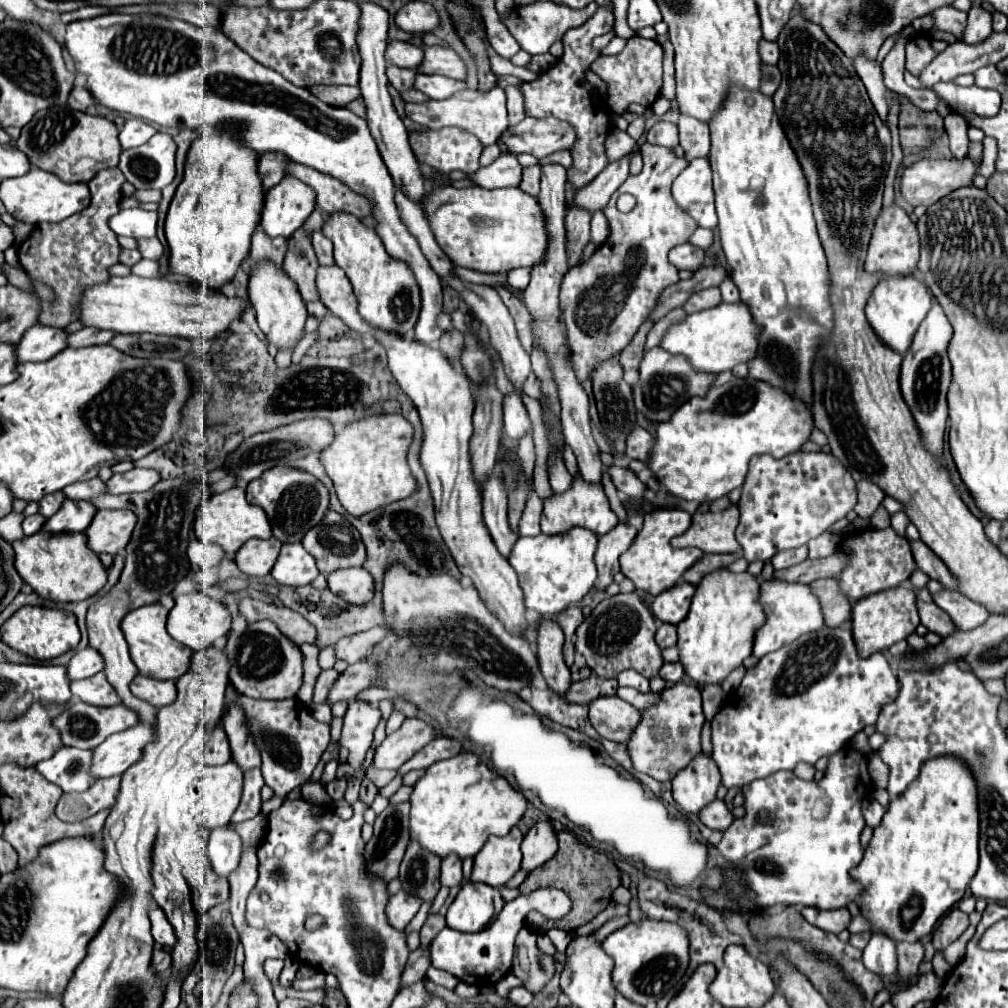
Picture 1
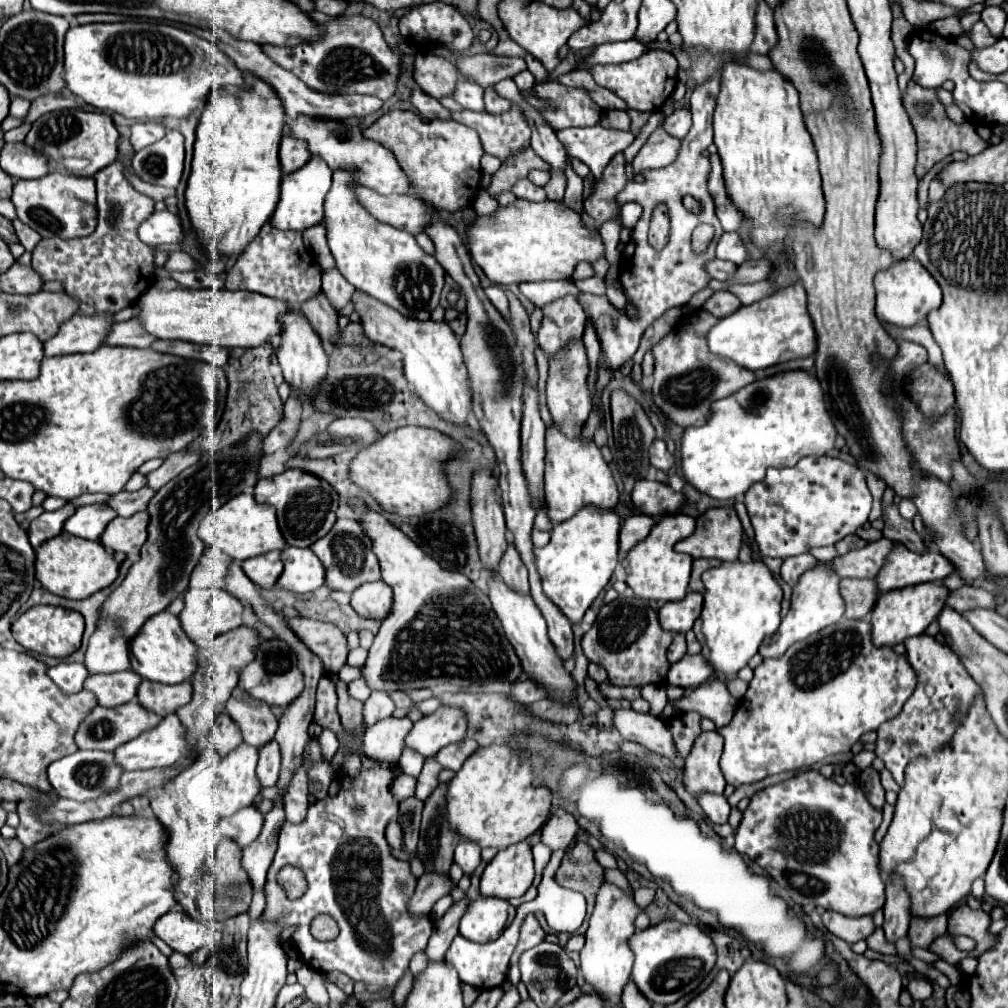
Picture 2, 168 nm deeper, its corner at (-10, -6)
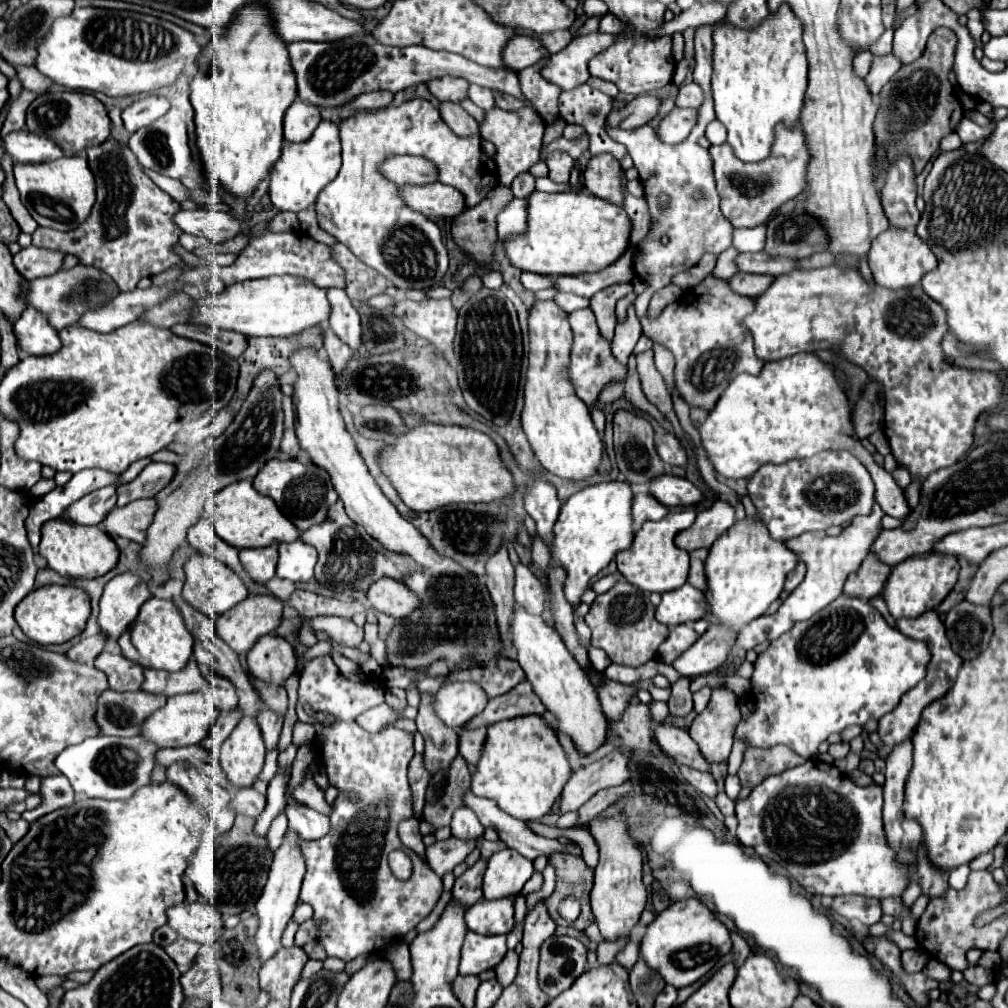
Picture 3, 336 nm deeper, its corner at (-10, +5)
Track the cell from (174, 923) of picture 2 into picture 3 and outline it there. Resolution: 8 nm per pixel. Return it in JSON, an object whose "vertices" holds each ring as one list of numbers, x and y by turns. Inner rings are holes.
{"vertices":[[182,902,168,910,168,926,198,944,214,944,222,932,222,916,208,902]]}

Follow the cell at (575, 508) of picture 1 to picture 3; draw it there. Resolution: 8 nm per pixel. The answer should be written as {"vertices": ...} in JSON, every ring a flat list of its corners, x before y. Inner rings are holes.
{"vertices":[[554,300,536,302,528,314,528,372,524,386,522,430,540,460,540,464,566,480,584,480,598,472,602,458,602,440,594,428,588,406,576,396,568,376,572,330,568,314]]}

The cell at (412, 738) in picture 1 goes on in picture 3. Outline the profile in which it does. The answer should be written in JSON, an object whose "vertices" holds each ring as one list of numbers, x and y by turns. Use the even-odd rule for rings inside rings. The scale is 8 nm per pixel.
{"vertices":[[450,682,436,692,434,710,444,724,450,728,460,728,472,716,478,716,488,704,488,694,476,682]]}

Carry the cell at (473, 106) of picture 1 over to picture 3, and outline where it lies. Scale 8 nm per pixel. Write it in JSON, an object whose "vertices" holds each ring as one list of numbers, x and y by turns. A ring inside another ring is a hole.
{"vertices":[[528,106,508,112,494,108,486,112,484,122,480,122,482,138,492,142,496,146,496,164,498,164,498,176,504,186,510,186,510,182,520,174,530,170,540,160,540,146,542,146,542,134,544,134,544,122,542,118]]}

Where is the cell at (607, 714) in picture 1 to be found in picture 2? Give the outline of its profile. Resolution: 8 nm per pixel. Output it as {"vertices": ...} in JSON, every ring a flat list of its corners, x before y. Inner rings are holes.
{"vertices":[[616,709,612,723,624,739,634,741,650,749,652,753,670,759,676,767,682,769,680,759,676,759,676,751,672,751,672,735,660,717,638,713,634,709]]}

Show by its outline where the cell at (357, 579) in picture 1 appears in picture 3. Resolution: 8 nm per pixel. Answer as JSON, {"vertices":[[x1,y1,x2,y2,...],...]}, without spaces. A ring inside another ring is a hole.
{"vertices":[[384,578,370,586,368,602,380,612,396,620,404,620,418,608,420,600,416,592,412,592,406,584,392,578]]}

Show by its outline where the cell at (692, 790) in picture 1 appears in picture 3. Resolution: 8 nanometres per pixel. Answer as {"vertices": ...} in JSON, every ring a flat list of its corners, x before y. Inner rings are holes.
{"vertices":[[714,688,710,704,690,726,692,740,700,746,700,752,710,764,728,760,734,730,740,720,742,714,734,692,728,688]]}

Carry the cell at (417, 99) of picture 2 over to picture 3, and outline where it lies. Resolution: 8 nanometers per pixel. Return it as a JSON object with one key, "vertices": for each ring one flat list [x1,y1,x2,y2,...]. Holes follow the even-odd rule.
{"vertices":[[444,102,444,104,440,106,440,114,442,114,444,122,452,128,454,134,458,134,458,136,478,134,478,136,480,136,480,124,474,122,474,118,472,118,462,106]]}

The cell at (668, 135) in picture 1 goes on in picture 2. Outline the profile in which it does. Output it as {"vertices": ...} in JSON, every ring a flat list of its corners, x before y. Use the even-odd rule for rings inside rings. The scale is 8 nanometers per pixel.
{"vertices":[[678,109,664,121,664,131,668,131,668,135,672,135,676,139,684,139,684,135,688,135,690,127,692,127,692,117,690,117,688,109]]}

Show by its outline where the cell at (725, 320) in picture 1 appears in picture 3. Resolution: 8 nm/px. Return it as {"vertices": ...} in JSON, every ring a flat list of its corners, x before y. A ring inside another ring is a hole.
{"vertices":[[826,266,826,268,816,268,813,270,794,270,790,274,778,276,774,280,774,284,756,298,756,310,744,318,744,326,752,332,754,336,754,348,756,348,756,356,762,358,764,362,772,362,772,360,780,360,786,356,794,356,800,352,816,352,816,350,834,350,844,354,852,364,864,368,868,372,870,378,874,378,882,390,884,390,884,410,886,410,886,420,884,420,884,434,888,436,890,442,890,450,896,458,896,462,900,466,906,466,910,470,912,476,920,476,922,480,926,480,928,474,952,466,956,464,956,460,960,460,960,456,964,456,968,452,968,448,972,446,974,440,974,426,976,420,982,412,986,410,994,410,1000,402,1002,402,1002,380,998,378,998,374,994,372,986,372,986,370,968,370,968,368,960,368,954,366,946,360,946,354,942,350,942,338,944,334,948,334,948,322,946,322,946,310,942,304,938,304,936,300,932,300,928,294,924,294,922,286,912,286,912,288,900,288,900,290,888,290,882,288,874,282,866,282,860,274,860,270,856,268,840,268,840,266]]}

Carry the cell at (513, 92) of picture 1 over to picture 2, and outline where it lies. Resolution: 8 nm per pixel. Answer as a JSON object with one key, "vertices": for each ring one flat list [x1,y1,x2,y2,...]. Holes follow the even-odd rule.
{"vertices":[[524,147,522,151,510,155,502,167,492,175,492,183,488,187,490,195,496,195,508,187,512,187,512,183,516,183,516,179,526,177,530,169,546,169,548,165,534,153,532,147]]}

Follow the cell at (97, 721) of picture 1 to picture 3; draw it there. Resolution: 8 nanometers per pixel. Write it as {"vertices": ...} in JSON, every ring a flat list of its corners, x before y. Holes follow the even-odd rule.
{"vertices":[[106,690,98,698,96,724,106,736,138,736,144,720,164,704,164,694]]}

